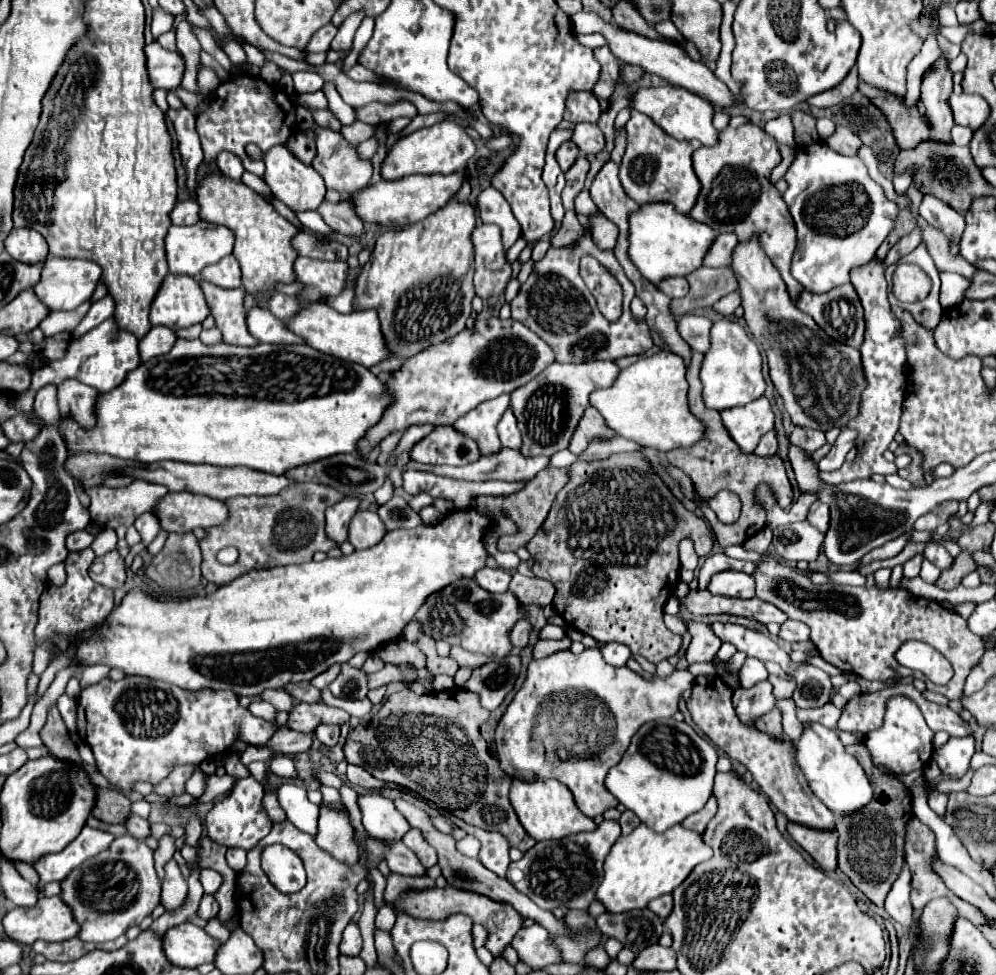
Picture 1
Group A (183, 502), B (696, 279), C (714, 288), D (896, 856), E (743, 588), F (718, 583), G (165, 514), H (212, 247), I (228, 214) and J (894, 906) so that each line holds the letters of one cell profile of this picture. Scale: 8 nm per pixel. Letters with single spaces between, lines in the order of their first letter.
A G
B C
D
E F
H
I
J

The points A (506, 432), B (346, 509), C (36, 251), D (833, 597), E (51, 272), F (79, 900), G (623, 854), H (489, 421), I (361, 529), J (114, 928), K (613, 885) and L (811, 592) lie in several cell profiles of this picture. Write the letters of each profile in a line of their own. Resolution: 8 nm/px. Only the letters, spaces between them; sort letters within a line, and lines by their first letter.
A
B
C
D L
E
F J
G K
H
I

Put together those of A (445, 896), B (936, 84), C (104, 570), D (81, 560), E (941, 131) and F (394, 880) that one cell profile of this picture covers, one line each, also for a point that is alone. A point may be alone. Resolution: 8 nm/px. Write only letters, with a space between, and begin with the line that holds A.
A
B E
C
D
F

